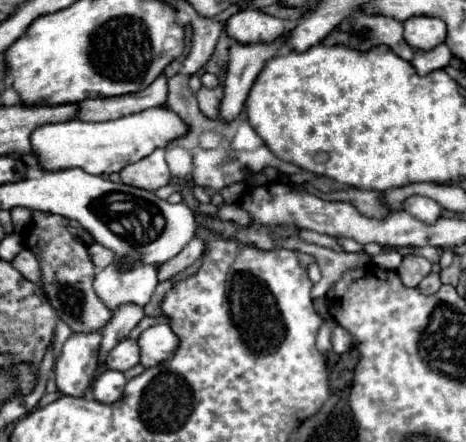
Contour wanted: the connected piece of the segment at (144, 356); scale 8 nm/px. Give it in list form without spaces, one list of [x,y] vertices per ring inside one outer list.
[[[159,324],[147,328],[139,336],[139,346],[141,346],[141,364],[145,368],[151,368],[175,356],[175,348],[179,348],[179,338],[175,336],[175,332],[171,332],[169,324]]]

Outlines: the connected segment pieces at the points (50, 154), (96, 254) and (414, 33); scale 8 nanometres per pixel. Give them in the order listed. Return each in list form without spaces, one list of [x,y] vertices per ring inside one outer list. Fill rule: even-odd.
[[[149,108],[107,122],[69,120],[63,124],[45,124],[33,132],[31,144],[45,170],[81,168],[89,174],[111,174],[121,172],[127,164],[143,160],[155,148],[165,148],[169,142],[183,136],[183,132],[187,132],[187,124],[183,124],[179,114],[169,108]]]
[[[91,244],[89,246],[89,254],[91,254],[93,264],[99,266],[99,268],[105,268],[115,260],[115,254],[109,248],[103,248],[101,244]]]
[[[413,16],[403,22],[405,40],[415,50],[431,50],[445,42],[447,28],[439,18],[431,16]]]

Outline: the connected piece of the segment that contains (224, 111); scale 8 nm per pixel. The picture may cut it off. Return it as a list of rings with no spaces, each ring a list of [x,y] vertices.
[[[283,36],[271,44],[255,44],[255,46],[233,44],[229,48],[229,70],[223,86],[225,98],[221,102],[219,118],[231,120],[239,117],[243,111],[243,100],[247,98],[251,84],[255,84],[255,76],[259,76],[259,68],[263,68],[263,64],[271,56],[277,56],[281,50],[283,50]]]

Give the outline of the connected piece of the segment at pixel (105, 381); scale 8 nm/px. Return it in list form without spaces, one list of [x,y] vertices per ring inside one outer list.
[[[105,370],[97,380],[95,380],[95,386],[93,386],[93,398],[101,404],[115,404],[121,396],[123,396],[123,390],[125,390],[125,376],[117,370]]]

